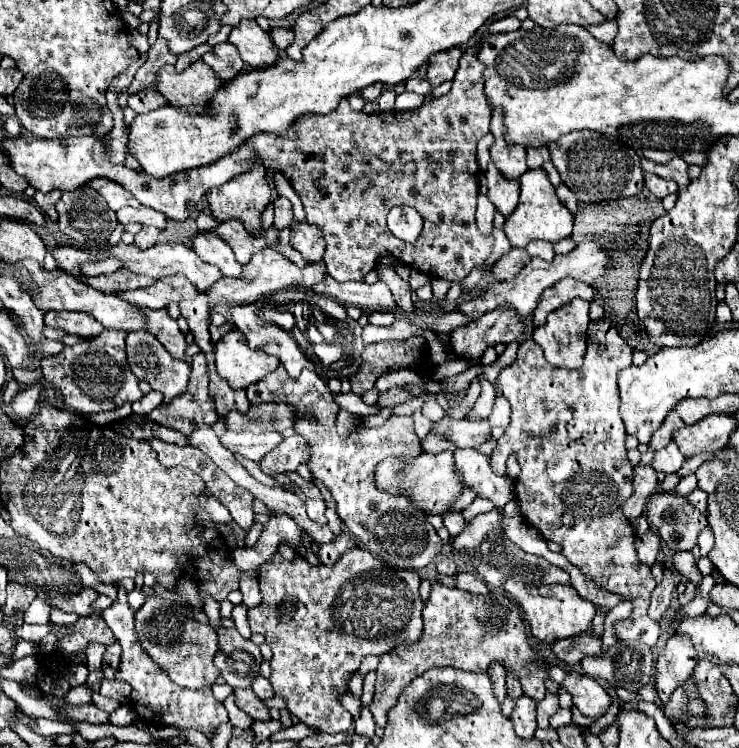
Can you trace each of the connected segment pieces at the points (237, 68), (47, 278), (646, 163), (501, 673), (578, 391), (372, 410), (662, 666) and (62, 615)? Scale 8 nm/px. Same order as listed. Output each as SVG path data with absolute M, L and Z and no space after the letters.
M223 42L223 44L213 46L213 50L203 56L203 60L211 66L215 76L219 76L225 82L235 78L244 67L237 48L231 42Z
M27 258L23 260L19 266L27 268L27 272L31 274L31 284L21 284L21 288L25 292L31 294L31 298L35 300L35 304L47 312L47 310L75 310L75 312L85 312L95 316L105 328L115 328L115 330L125 330L125 332L133 332L133 330L143 330L145 328L145 312L129 302L123 302L119 298L115 298L115 294L103 294L83 282L79 282L77 278L73 278L71 274L63 272L63 270L45 270L41 268L35 260Z
M675 156L675 158L673 158L671 162L667 162L667 164L655 164L655 162L643 158L643 160L641 160L641 168L643 168L645 172L653 172L653 174L657 174L657 176L661 176L661 178L671 178L671 180L675 180L679 188L685 188L685 186L691 182L689 176L687 176L687 162L685 162L681 156Z
M493 662L488 672L491 676L495 690L497 690L497 692L495 692L497 698L499 698L499 702L503 702L505 694L507 694L506 671L499 663Z
M609 318L591 320L587 332L587 352L583 366L579 368L557 368L547 362L543 350L533 342L521 342L517 360L503 368L493 382L497 394L505 396L511 404L511 424L505 428L505 434L497 440L496 448L489 457L489 464L498 476L506 474L506 460L515 452L521 466L521 473L515 482L516 499L519 500L521 516L533 524L545 540L561 544L563 556L583 570L587 578L607 588L609 592L619 592L633 598L633 616L631 620L617 622L617 636L621 640L643 640L649 646L661 636L659 622L647 616L649 596L655 588L651 570L637 560L635 552L635 532L631 522L623 516L621 504L631 496L633 466L627 460L625 450L625 428L619 416L619 390L617 390L617 372L631 366L631 348L611 324Z
M347 392L347 394L337 394L335 396L335 402L339 404L339 408L345 408L353 414L359 414L359 416L367 416L367 414L379 414L381 408L377 404L367 404L361 396L353 394L353 392Z
M671 636L659 654L659 660L655 664L657 676L655 676L655 686L659 692L659 700L667 702L671 692L679 686L687 686L687 696L689 696L689 708L687 714L703 714L705 704L699 700L695 686L693 686L693 668L697 664L697 652L687 644L687 636Z
M52 609L49 621L53 624L56 624L56 616L57 616L57 623L63 623L63 625L73 624L75 623L79 616L75 613L66 613L62 611L56 611L56 609Z

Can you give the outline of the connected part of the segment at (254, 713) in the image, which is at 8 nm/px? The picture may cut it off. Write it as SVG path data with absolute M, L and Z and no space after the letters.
M251 688L235 690L235 704L237 704L243 712L247 712L253 720L269 720L269 718L271 718L271 716L269 716L269 710L267 710L265 704L263 704L263 700L257 698Z

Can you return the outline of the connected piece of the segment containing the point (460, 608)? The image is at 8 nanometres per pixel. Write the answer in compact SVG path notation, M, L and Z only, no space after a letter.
M433 584L431 596L423 608L423 636L413 646L399 646L393 652L387 652L379 658L375 670L375 694L369 710L375 718L375 724L385 728L387 712L397 704L403 688L423 672L435 666L453 666L471 672L487 672L493 660L501 660L507 670L513 670L523 686L523 694L533 700L543 700L547 694L545 682L549 680L549 668L553 662L541 658L529 644L527 624L519 612L519 606L509 600L505 594L491 592L487 596L477 596L459 588L447 588Z

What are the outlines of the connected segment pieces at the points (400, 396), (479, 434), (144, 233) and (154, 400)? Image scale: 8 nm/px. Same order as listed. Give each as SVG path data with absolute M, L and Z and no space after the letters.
M391 388L391 390L387 390L387 392L381 394L379 406L383 406L383 408L385 408L385 406L395 406L395 404L405 402L407 398L411 398L407 390L403 390L403 388Z
M451 416L435 422L433 432L445 440L451 440L457 448L477 448L491 437L492 426L485 420L469 422L467 418L455 420Z
M143 226L141 232L135 236L135 246L147 250L157 244L157 238L159 238L159 230L155 226Z
M151 390L151 392L145 394L141 400L133 402L133 414L145 416L145 414L149 414L153 408L157 408L161 402L163 402L163 396L159 396L159 392Z

